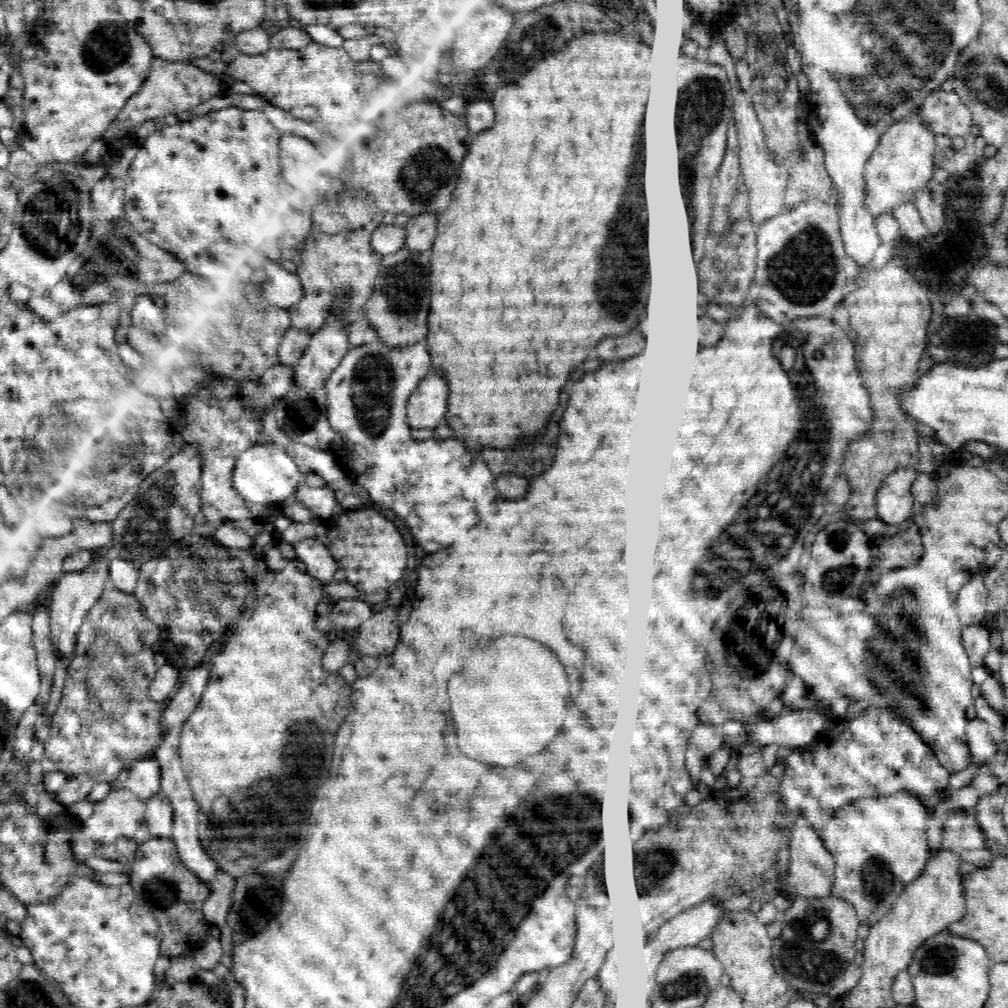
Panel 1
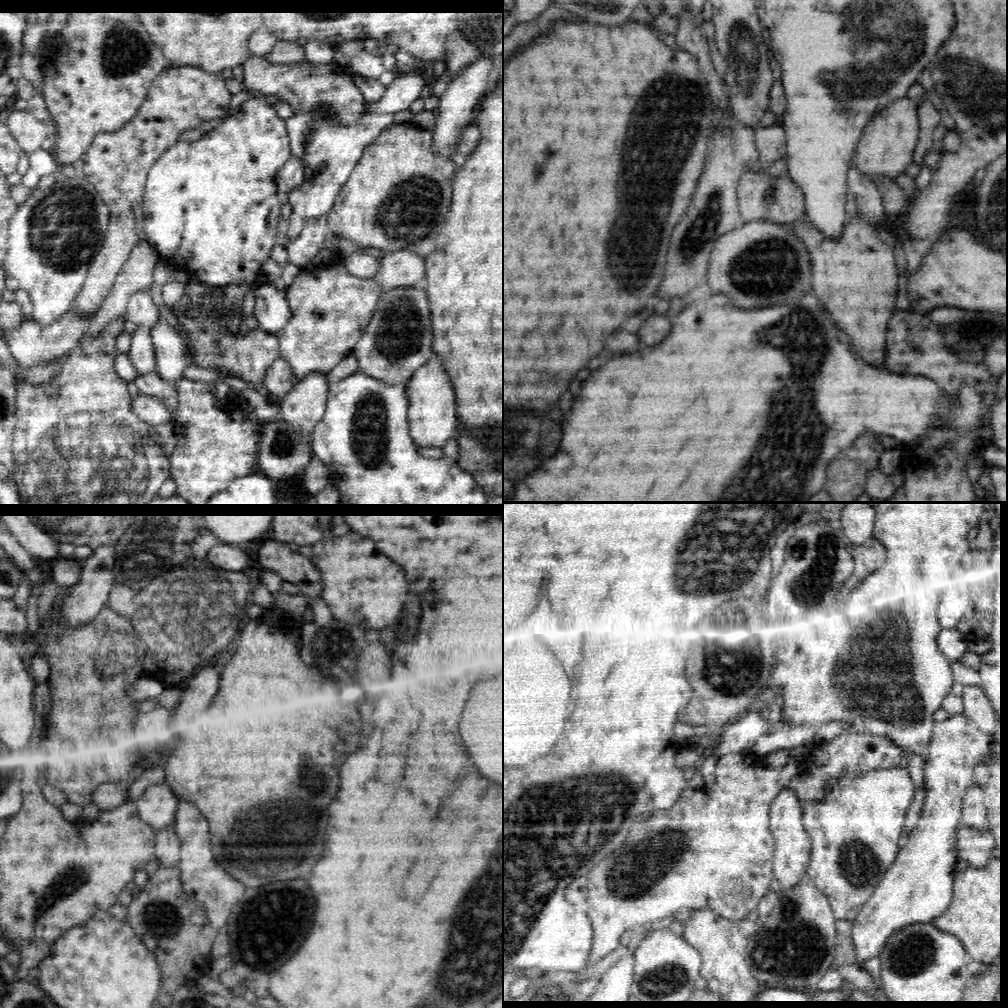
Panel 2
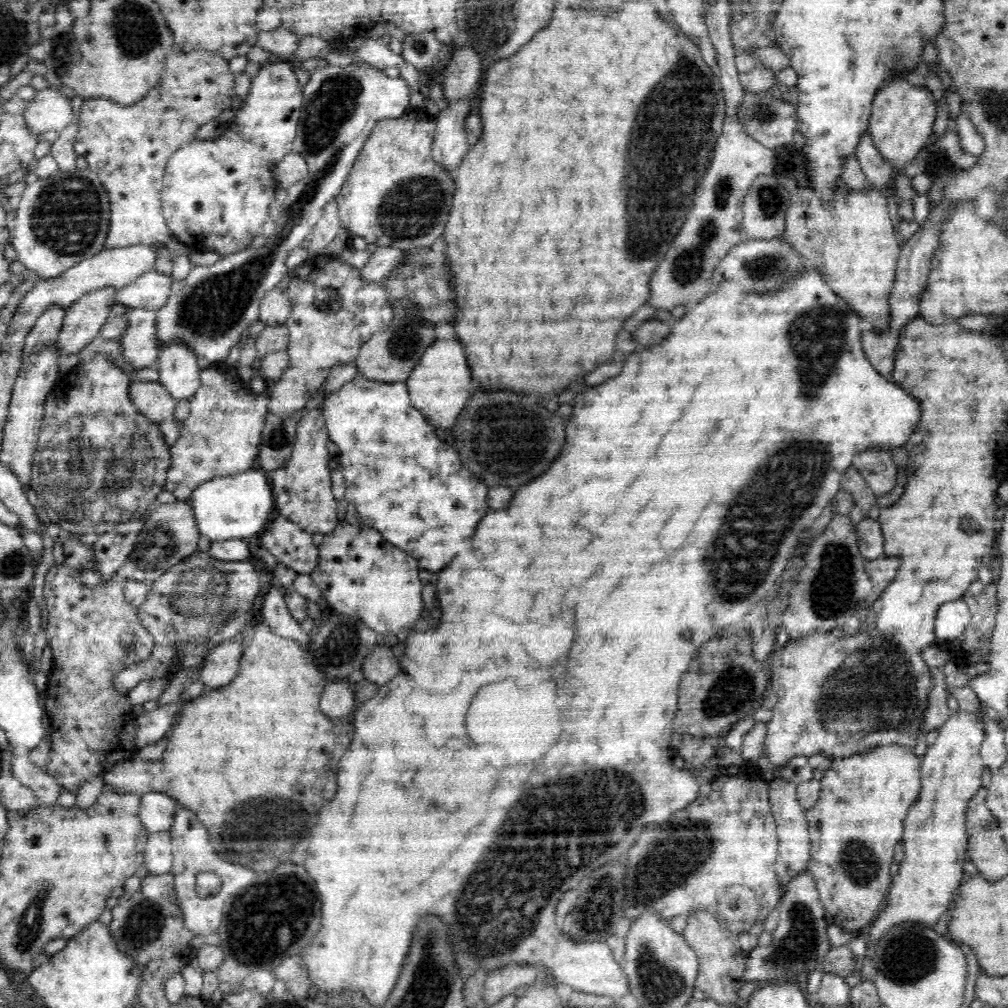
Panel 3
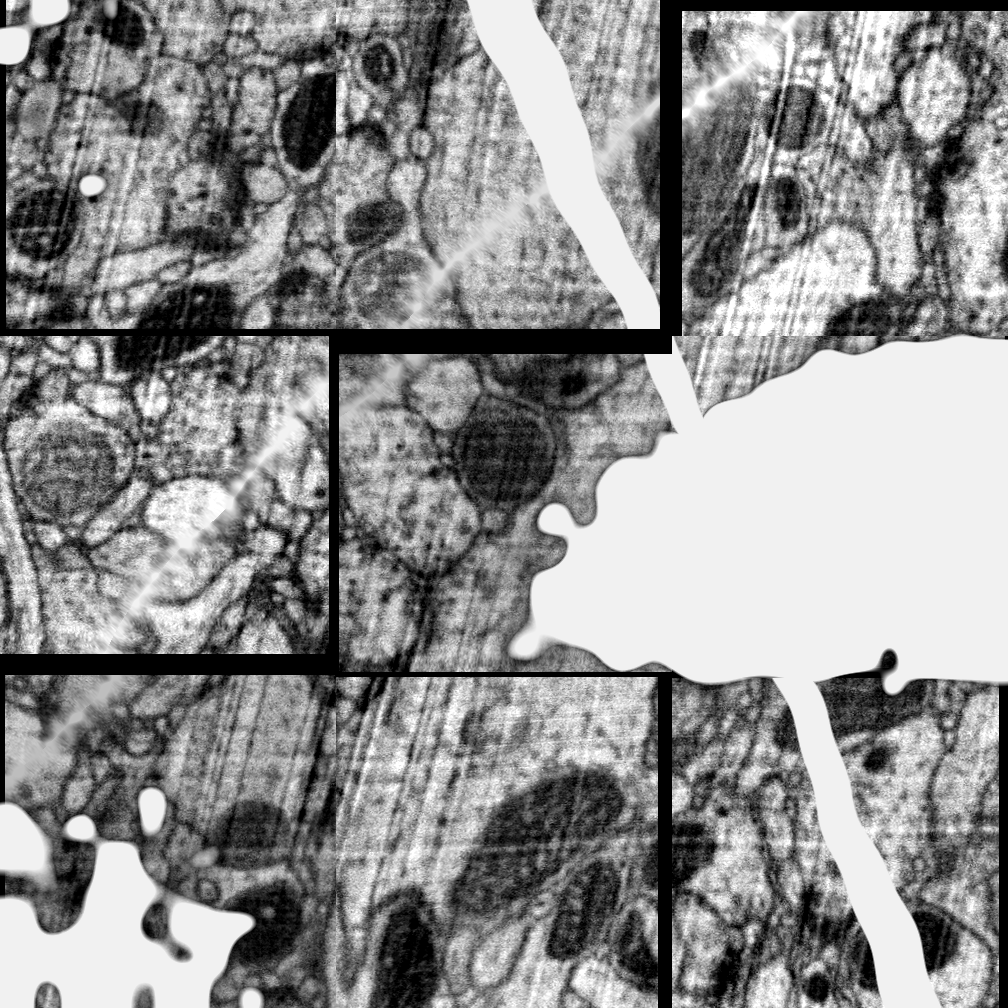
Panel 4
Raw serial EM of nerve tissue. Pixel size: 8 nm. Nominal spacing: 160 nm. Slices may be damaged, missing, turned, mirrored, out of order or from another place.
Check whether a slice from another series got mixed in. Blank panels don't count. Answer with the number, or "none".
none

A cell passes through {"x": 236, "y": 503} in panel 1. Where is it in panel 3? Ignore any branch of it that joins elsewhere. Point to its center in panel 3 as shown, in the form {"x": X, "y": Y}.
{"x": 222, "y": 438}

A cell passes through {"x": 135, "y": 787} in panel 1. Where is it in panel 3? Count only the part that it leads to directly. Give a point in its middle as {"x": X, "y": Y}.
{"x": 157, "y": 810}

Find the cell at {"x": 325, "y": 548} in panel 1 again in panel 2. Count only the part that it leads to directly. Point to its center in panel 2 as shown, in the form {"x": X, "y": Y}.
{"x": 295, "y": 569}

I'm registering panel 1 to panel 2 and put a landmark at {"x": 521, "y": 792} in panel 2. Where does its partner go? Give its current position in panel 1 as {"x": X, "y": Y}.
{"x": 516, "y": 793}

